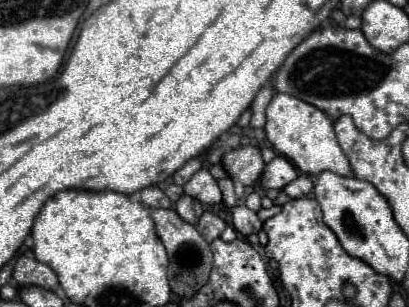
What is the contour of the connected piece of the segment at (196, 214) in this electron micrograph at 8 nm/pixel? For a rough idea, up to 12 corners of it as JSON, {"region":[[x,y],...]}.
{"region":[[183,197],[173,205],[183,221],[195,225],[203,213],[201,203]]}

